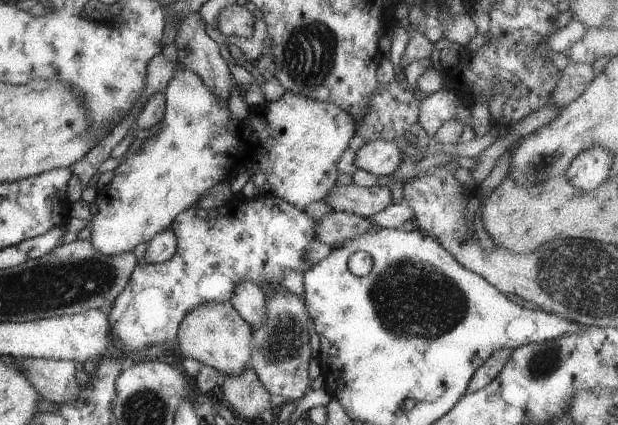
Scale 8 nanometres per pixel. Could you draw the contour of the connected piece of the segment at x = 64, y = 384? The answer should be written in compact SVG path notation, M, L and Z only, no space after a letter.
M20 358L17 367L44 400L61 404L79 396L81 387L76 382L77 370L73 361Z

